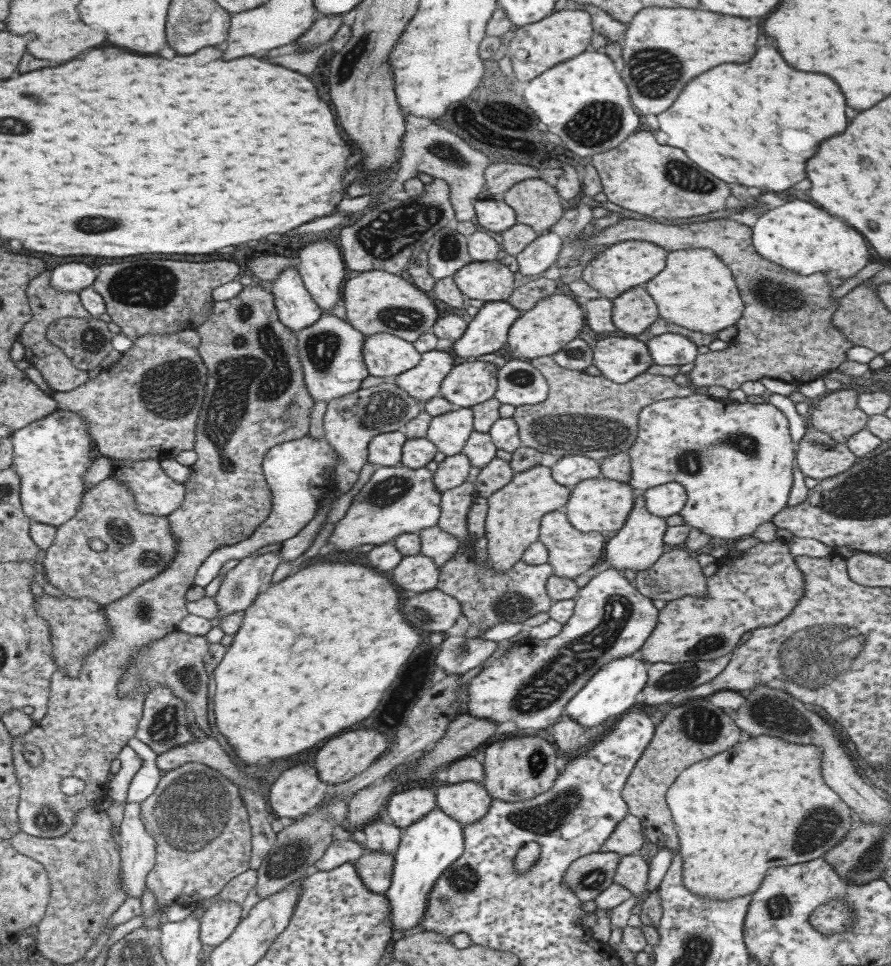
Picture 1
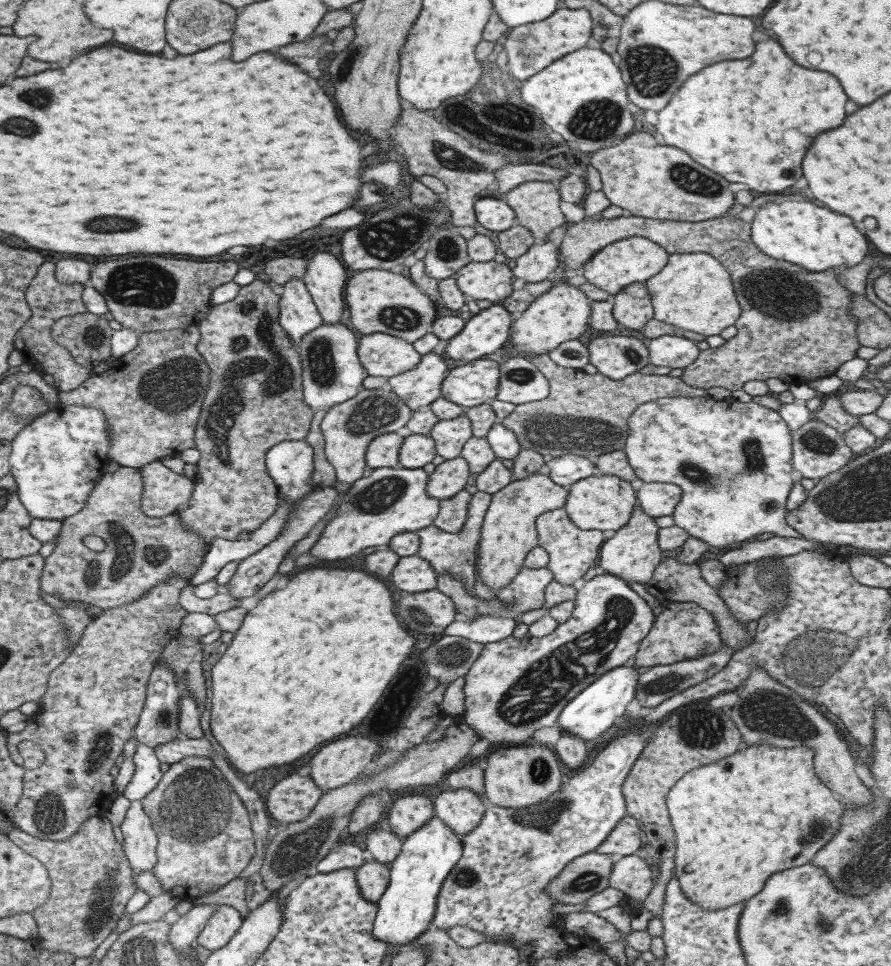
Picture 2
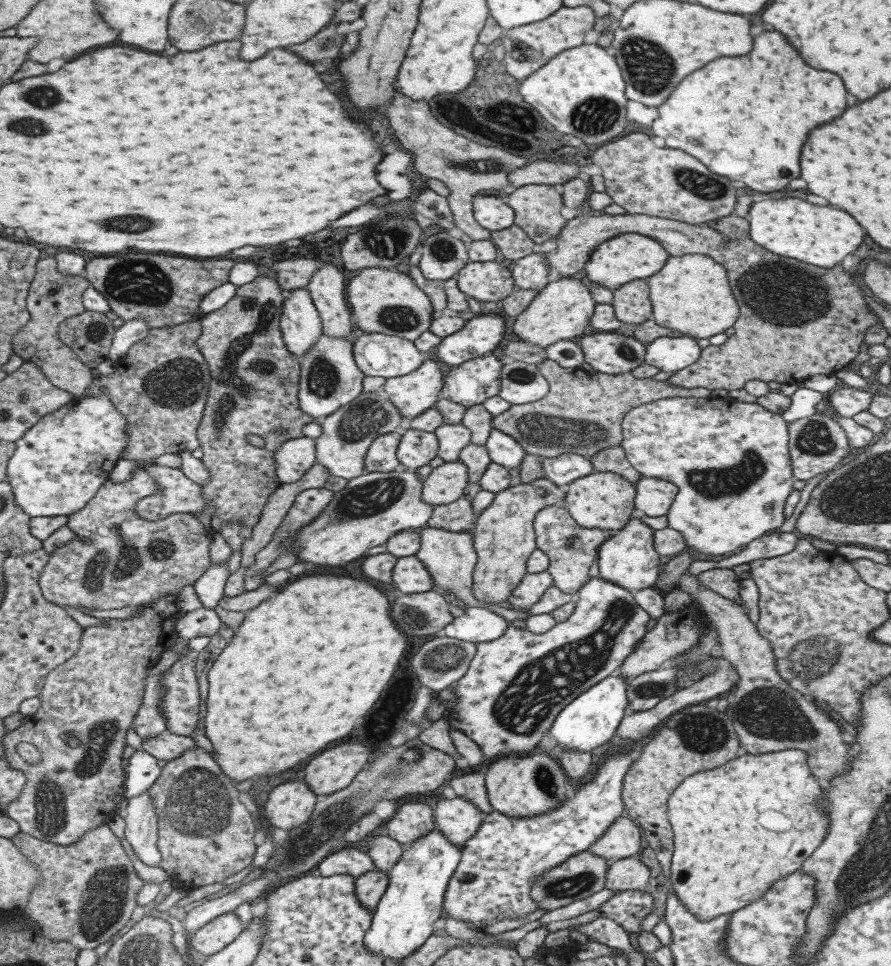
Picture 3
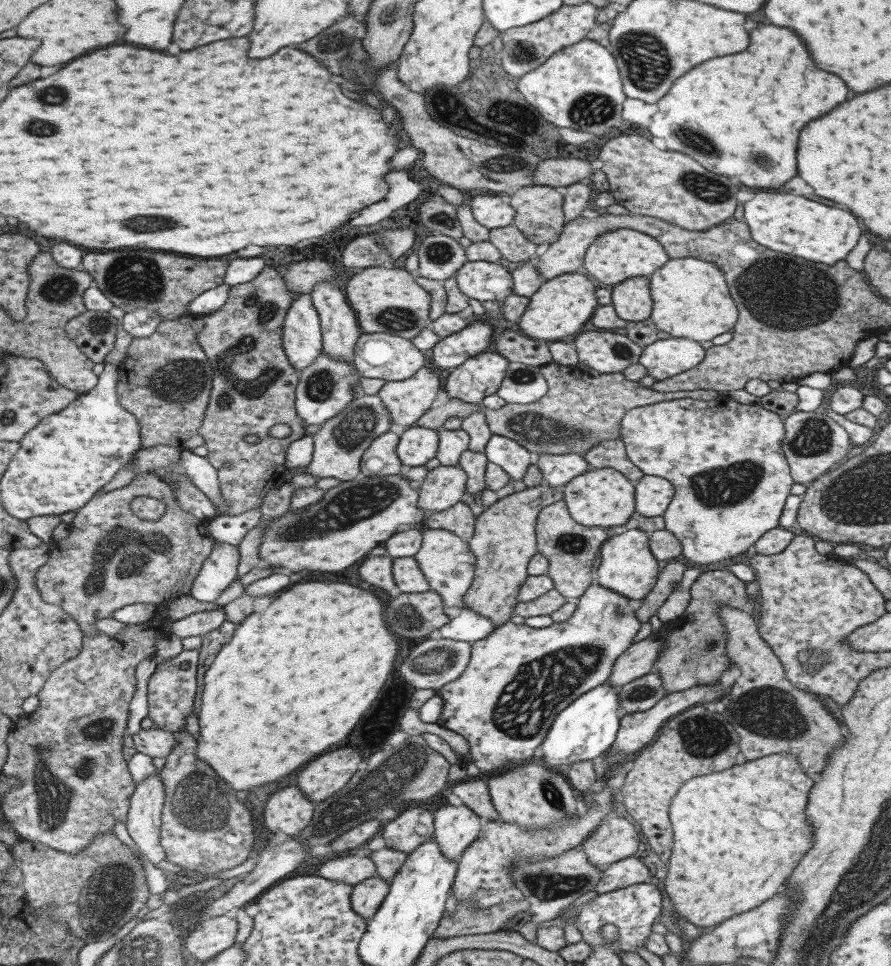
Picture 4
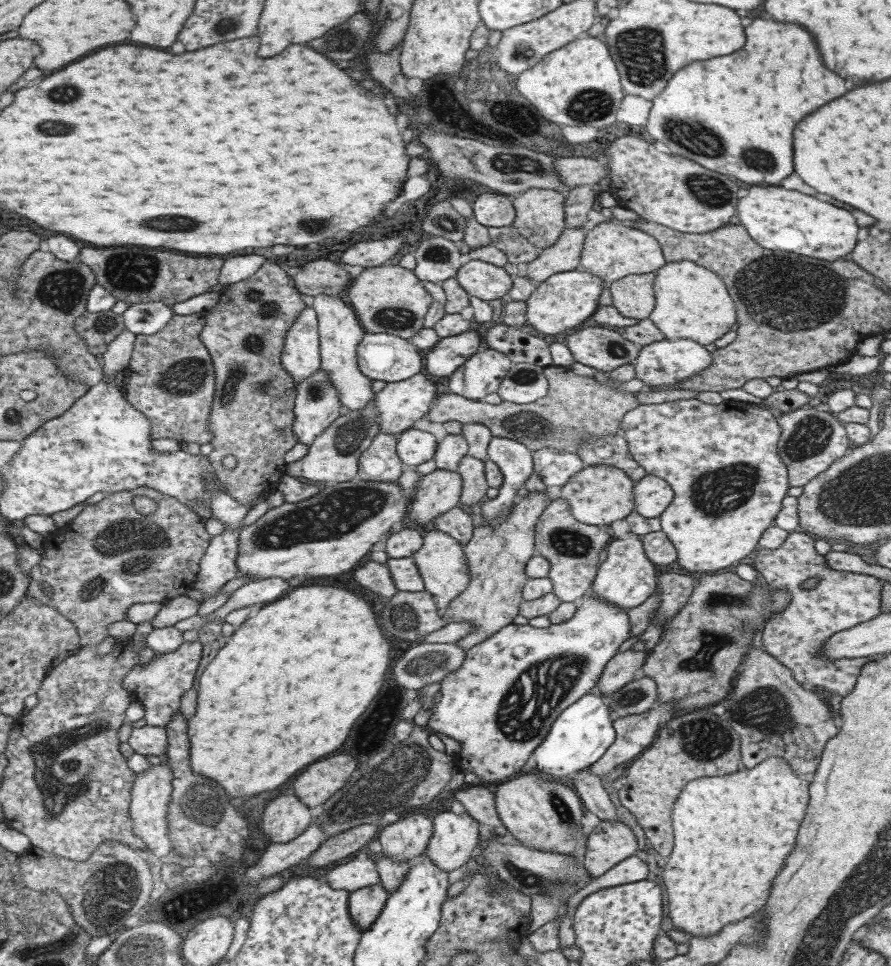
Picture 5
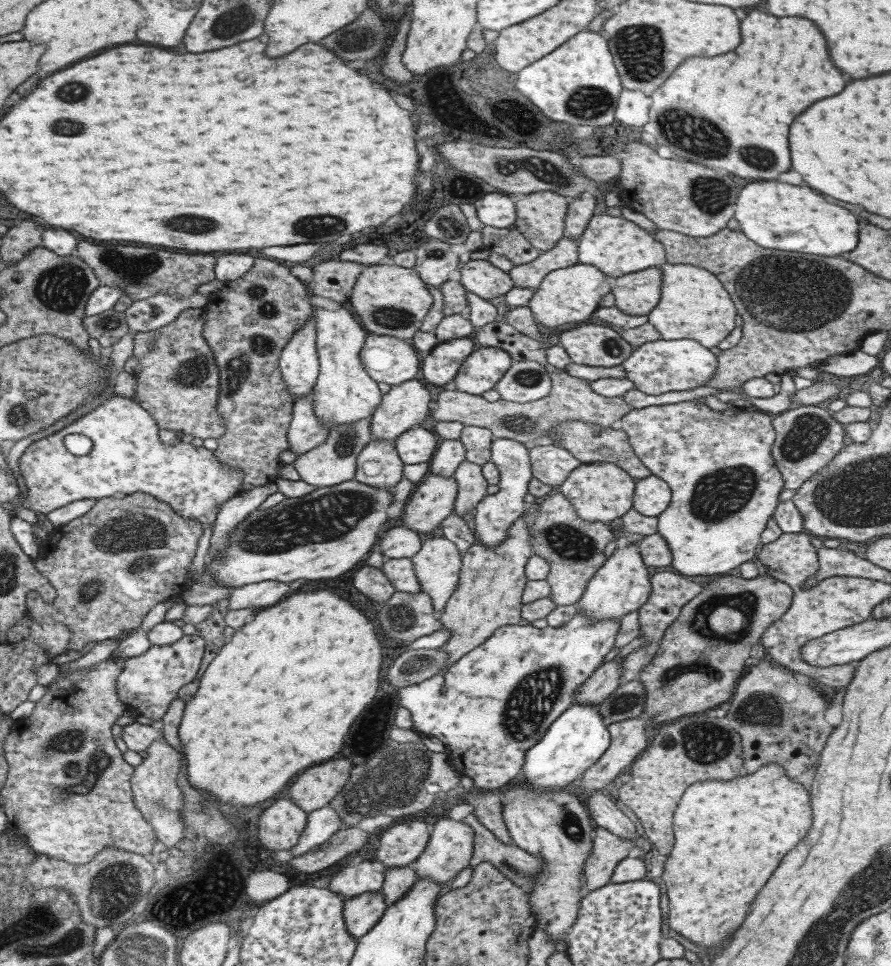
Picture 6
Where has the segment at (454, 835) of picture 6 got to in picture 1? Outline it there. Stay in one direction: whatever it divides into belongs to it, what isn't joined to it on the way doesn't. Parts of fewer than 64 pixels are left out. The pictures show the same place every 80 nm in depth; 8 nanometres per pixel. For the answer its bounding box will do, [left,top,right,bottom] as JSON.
[435,781,491,826]

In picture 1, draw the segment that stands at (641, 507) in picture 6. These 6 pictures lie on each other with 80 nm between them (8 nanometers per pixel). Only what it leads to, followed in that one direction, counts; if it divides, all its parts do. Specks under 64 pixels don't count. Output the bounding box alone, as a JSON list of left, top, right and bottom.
[640,482,687,519]

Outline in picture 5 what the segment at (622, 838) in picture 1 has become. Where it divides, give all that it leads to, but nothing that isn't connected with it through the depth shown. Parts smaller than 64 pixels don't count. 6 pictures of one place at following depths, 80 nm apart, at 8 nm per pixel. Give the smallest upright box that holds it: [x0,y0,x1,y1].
[583,821,635,878]

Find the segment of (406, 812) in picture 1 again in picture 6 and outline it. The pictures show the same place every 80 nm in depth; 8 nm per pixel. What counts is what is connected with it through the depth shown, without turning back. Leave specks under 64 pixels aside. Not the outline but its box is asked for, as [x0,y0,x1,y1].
[375,819,429,867]

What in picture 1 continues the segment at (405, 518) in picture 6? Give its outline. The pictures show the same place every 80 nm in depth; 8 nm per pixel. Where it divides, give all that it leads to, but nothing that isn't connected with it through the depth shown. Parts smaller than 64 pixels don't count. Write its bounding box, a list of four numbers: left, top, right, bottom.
[432,454,471,494]

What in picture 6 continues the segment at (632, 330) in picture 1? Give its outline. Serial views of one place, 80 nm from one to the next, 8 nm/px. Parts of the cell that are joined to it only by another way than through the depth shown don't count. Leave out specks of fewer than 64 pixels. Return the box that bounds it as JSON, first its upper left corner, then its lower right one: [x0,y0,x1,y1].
[612,266,661,316]

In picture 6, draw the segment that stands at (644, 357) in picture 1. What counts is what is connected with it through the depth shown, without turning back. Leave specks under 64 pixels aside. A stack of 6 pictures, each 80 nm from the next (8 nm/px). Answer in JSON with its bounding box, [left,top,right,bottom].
[558,322,633,368]

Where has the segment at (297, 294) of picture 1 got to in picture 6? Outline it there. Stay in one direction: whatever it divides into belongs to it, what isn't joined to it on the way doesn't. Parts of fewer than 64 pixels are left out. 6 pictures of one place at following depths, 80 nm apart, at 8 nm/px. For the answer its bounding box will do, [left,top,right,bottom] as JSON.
[278,317,318,402]

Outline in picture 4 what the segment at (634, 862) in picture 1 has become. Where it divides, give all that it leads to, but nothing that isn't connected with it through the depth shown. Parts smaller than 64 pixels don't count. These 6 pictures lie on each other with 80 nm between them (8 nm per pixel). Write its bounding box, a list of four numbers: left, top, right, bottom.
[594,856,649,894]

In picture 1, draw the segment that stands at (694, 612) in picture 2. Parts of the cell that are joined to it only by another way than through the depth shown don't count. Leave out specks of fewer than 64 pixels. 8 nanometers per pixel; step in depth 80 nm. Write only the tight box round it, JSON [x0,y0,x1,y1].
[636,537,804,665]

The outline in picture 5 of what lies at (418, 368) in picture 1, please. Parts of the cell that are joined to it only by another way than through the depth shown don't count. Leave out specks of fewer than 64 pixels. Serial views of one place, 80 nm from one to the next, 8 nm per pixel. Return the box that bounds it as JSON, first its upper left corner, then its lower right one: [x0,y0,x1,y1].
[374,373,435,437]

